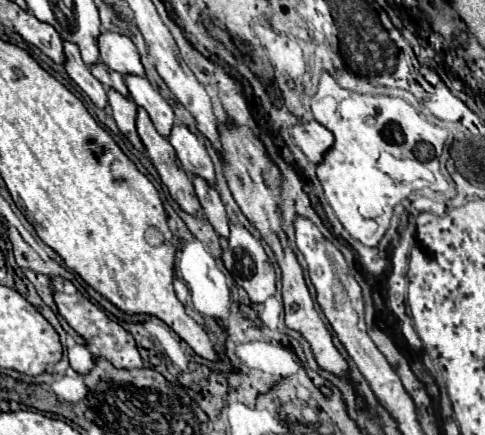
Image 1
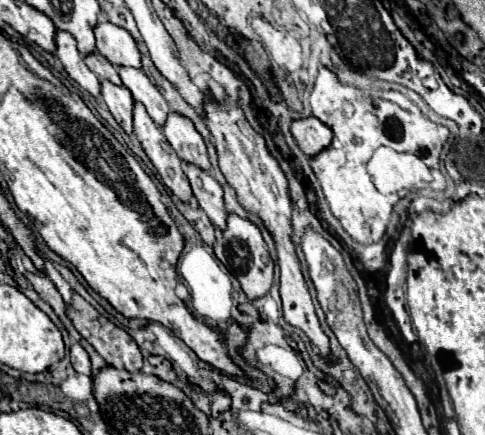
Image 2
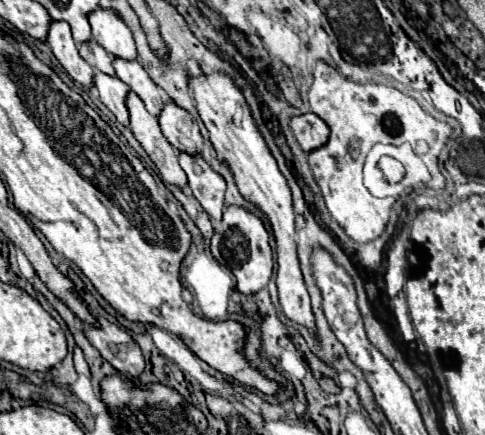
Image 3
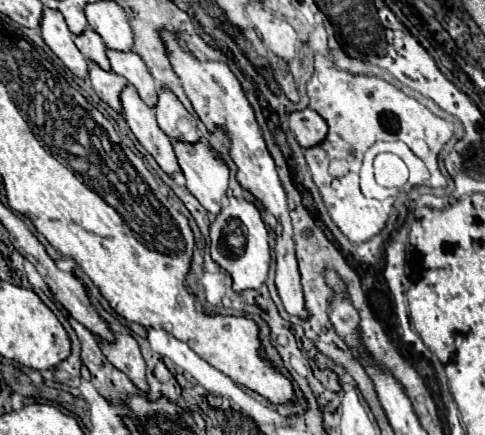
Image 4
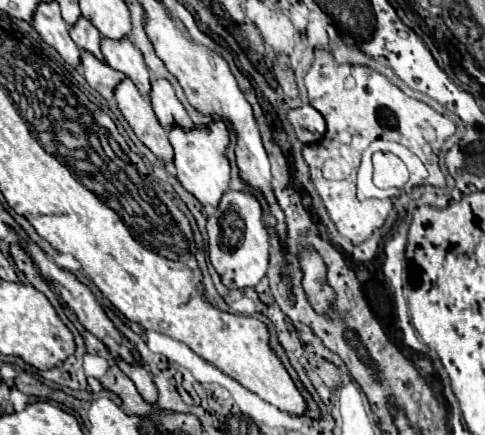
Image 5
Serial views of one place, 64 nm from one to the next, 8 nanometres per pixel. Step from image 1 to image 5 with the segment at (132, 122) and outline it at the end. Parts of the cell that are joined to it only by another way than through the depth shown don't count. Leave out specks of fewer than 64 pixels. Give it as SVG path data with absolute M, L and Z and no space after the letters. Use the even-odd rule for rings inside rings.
M82 52L82 74L86 78L86 82L108 102L114 100L114 90L116 84L120 84L120 80L124 80L126 76L122 72L112 70L108 64L96 60L92 54Z

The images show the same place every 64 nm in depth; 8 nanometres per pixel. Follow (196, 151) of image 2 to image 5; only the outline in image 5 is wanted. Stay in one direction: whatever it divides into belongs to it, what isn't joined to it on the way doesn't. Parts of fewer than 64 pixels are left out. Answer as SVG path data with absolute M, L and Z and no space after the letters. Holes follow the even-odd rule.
M152 80L152 94L150 94L152 108L156 112L158 122L168 130L172 126L182 126L186 132L190 132L194 122L190 120L188 112L184 110L182 102L176 98L174 88L166 80Z

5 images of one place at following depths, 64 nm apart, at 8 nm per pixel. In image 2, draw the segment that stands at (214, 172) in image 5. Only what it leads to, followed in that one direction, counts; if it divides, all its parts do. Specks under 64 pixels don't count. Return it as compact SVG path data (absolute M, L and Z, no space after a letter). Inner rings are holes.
M184 164L184 174L188 176L190 180L190 186L194 190L194 196L200 204L200 208L208 214L210 222L224 230L224 224L226 224L226 210L224 210L224 198L222 198L222 186L208 174L208 172L202 172L200 168L192 166L192 164Z

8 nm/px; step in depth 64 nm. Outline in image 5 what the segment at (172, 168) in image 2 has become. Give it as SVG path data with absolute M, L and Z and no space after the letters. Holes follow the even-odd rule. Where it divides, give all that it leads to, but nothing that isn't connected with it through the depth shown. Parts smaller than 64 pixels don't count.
M122 80L114 92L118 110L126 118L128 126L134 130L138 140L152 150L152 154L160 162L172 162L172 146L168 142L168 132L160 126L156 120L156 114L150 106L150 100L146 100L138 88L132 84L132 80Z

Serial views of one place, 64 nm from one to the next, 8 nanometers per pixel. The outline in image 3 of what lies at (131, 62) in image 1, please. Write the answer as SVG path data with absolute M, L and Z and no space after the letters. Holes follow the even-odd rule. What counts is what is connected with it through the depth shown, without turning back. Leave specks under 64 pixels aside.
M98 8L96 12L90 14L90 26L92 26L92 36L94 40L110 54L116 58L124 60L136 60L136 44L132 38L130 28L118 18L114 10L104 10Z

